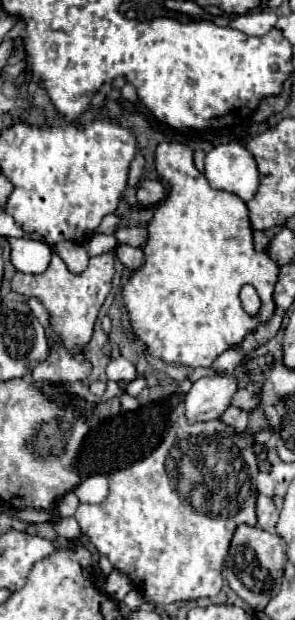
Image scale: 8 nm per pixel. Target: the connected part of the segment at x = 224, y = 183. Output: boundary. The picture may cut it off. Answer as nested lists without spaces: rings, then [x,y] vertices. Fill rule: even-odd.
[[[241,142],[219,144],[207,152],[205,178],[211,188],[237,194],[243,202],[249,202],[259,186],[257,162]]]

